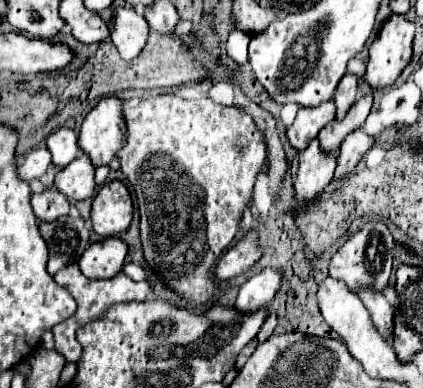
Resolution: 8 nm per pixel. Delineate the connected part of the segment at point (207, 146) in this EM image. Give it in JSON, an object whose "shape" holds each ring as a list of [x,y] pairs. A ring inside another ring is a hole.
{"shape":[[[154,95],[154,97],[146,97],[142,99],[136,107],[126,107],[124,109],[124,121],[126,121],[126,129],[128,129],[128,137],[126,137],[126,145],[116,153],[118,161],[120,161],[120,169],[124,173],[124,177],[132,183],[132,187],[136,189],[136,195],[138,195],[138,207],[140,207],[140,237],[142,237],[142,247],[144,247],[144,257],[146,257],[146,263],[156,271],[160,273],[162,281],[174,289],[176,293],[182,293],[186,295],[196,307],[198,305],[204,305],[208,299],[212,299],[214,291],[216,291],[216,285],[214,285],[214,279],[212,279],[212,267],[216,265],[216,261],[220,259],[222,251],[226,251],[228,245],[232,245],[234,237],[236,237],[236,231],[238,231],[238,221],[242,217],[242,211],[244,211],[244,205],[252,201],[252,187],[254,187],[254,179],[256,175],[260,173],[262,165],[266,163],[268,159],[268,151],[266,151],[266,143],[262,139],[262,135],[256,131],[254,127],[254,121],[252,117],[244,115],[240,109],[236,107],[224,107],[224,105],[218,105],[214,103],[210,97],[206,99],[182,99],[178,95]],[[238,135],[246,135],[250,145],[246,151],[234,151],[234,137]]]}

